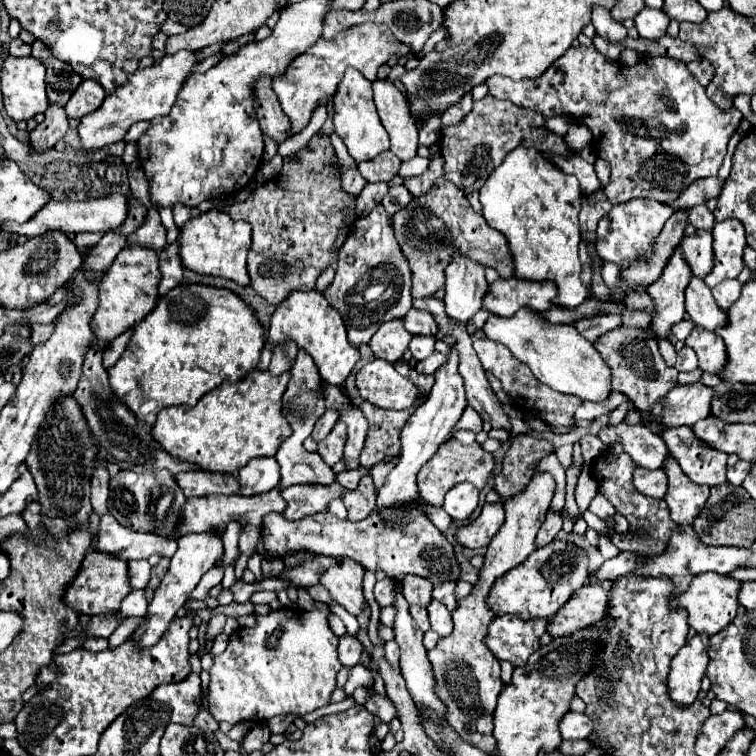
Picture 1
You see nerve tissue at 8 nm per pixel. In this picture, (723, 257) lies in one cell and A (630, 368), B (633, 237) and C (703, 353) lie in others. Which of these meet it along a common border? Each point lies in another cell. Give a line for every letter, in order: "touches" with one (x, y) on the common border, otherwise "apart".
A: apart
B: apart
C: apart

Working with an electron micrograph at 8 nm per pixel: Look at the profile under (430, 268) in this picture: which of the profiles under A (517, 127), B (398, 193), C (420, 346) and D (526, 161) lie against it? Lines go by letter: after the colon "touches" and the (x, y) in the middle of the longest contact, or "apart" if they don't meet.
A: touches (455, 184)
B: touches (401, 208)
C: apart
D: touches (504, 238)

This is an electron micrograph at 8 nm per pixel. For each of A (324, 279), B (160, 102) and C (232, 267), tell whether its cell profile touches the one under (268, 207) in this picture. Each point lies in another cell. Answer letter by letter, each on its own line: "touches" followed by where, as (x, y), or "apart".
A: touches (322, 271)
B: apart
C: touches (250, 243)

